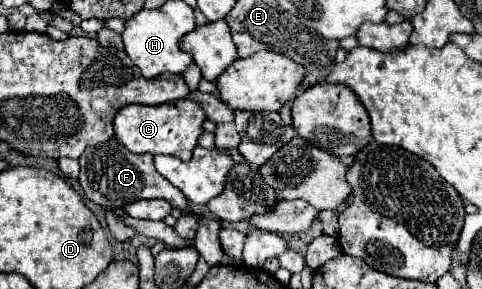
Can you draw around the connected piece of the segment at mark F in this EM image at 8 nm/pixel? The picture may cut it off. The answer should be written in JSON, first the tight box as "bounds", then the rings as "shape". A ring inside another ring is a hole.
{"bounds":[78,138,190,212],"shape":[[[110,138],[98,146],[88,146],[84,154],[78,158],[82,170],[78,176],[78,182],[86,194],[88,200],[94,204],[100,204],[102,208],[118,210],[124,208],[128,202],[136,200],[150,200],[150,198],[164,198],[174,208],[180,208],[182,212],[190,212],[190,206],[182,192],[176,190],[166,178],[162,178],[156,168],[152,154],[130,154],[116,138]]]}

